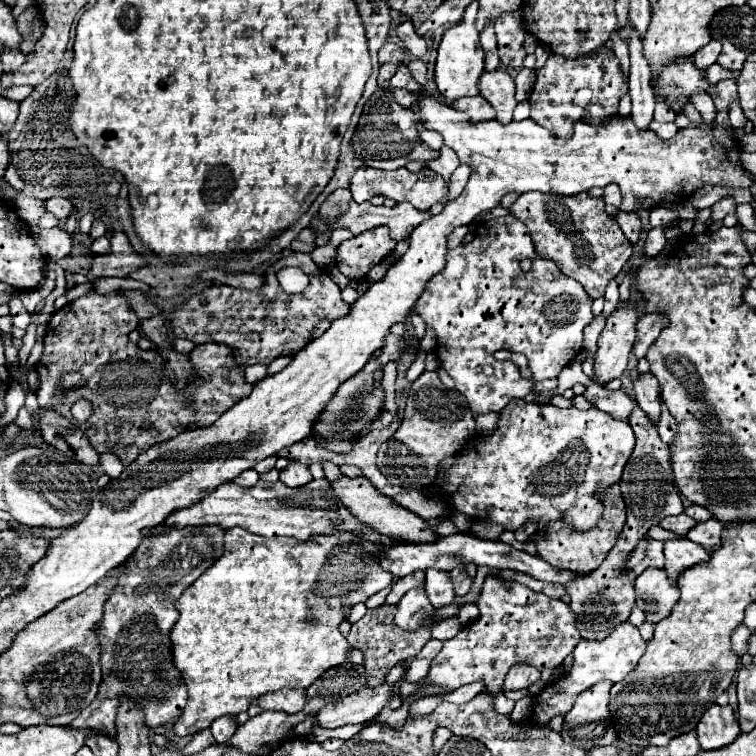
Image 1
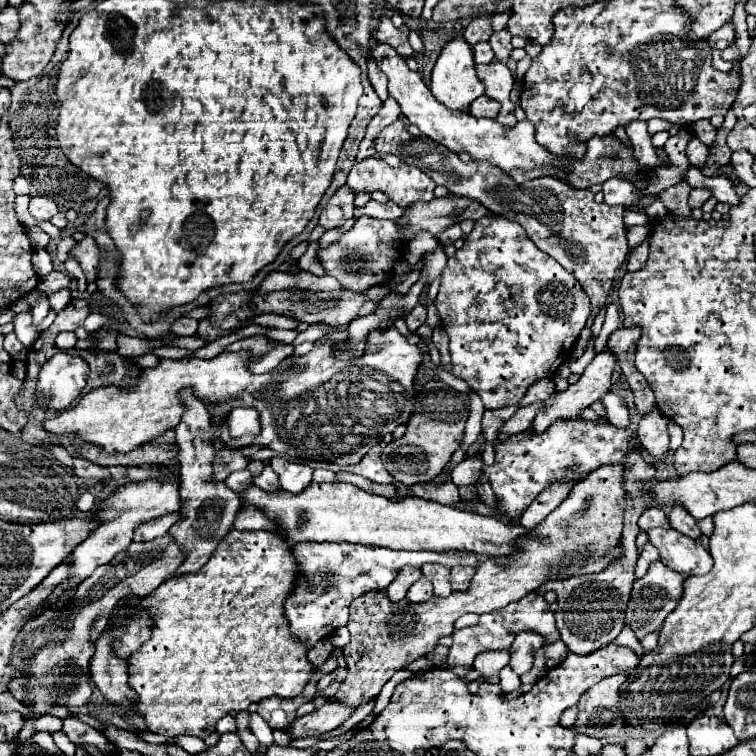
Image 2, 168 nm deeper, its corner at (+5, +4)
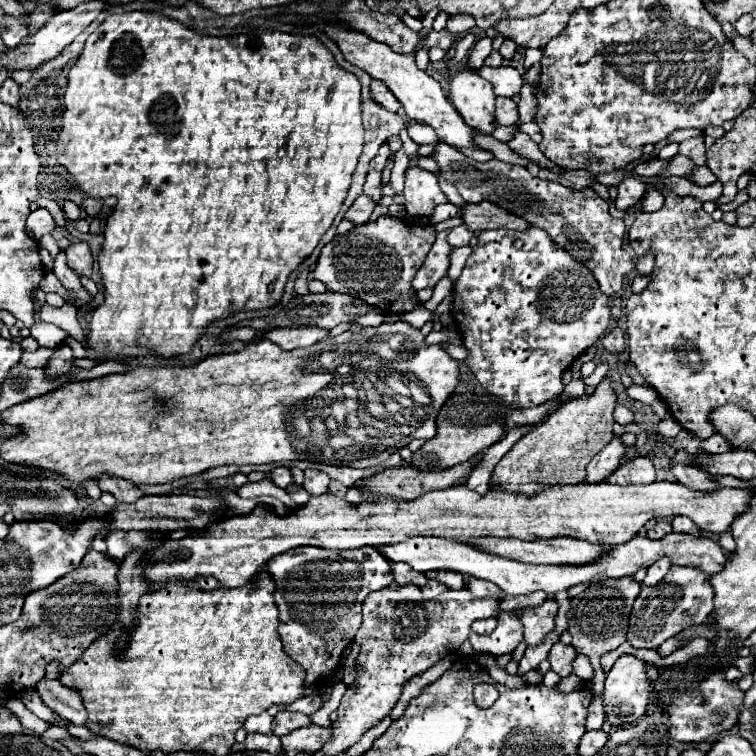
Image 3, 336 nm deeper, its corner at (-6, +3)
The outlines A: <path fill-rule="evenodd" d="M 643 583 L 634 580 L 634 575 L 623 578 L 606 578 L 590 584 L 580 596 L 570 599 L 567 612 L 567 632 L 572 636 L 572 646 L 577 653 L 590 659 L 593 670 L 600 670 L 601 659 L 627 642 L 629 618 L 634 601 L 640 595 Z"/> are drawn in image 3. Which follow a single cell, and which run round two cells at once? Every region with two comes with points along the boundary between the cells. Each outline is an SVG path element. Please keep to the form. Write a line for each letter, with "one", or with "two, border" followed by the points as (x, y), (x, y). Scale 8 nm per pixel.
A: one

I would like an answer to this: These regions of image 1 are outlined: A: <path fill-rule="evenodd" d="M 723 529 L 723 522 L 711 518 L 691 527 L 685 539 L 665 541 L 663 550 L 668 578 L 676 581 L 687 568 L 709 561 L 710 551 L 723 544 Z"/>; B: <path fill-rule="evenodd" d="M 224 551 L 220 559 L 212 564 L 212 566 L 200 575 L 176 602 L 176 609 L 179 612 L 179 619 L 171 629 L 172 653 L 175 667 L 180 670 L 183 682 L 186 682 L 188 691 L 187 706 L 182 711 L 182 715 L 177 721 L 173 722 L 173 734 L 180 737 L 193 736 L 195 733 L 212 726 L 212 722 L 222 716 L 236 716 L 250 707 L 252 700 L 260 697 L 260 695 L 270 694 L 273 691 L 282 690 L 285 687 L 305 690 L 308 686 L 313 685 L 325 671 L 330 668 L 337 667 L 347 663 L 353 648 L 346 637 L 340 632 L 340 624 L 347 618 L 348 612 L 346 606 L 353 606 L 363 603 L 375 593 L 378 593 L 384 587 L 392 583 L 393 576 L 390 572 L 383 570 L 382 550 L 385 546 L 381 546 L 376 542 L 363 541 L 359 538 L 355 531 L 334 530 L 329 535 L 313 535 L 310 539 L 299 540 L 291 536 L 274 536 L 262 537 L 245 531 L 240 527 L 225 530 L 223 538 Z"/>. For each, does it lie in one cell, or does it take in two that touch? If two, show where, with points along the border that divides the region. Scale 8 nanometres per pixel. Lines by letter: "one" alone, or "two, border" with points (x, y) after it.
A: two, border (686, 538), (702, 544), (709, 551)
B: one

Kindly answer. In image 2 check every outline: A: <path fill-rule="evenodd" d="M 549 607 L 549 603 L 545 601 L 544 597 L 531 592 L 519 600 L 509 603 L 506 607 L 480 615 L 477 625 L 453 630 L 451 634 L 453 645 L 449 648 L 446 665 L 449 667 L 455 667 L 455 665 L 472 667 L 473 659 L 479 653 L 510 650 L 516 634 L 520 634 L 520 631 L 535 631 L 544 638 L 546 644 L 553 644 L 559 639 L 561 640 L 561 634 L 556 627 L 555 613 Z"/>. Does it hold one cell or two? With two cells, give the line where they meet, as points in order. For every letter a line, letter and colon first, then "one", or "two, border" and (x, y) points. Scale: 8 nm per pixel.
A: one

